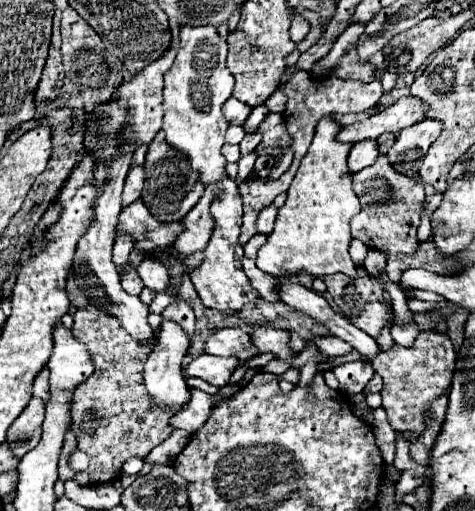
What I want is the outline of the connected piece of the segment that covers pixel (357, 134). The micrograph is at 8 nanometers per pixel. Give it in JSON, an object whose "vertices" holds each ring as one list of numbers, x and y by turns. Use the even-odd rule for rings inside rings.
{"vertices":[[403,96,395,104,387,106,385,110,373,114,365,122,357,122,351,126,345,126,337,138,341,142,361,142,379,138,385,132,401,132,407,126,413,126,415,122,423,120,427,112,427,104,421,98,415,96]]}

